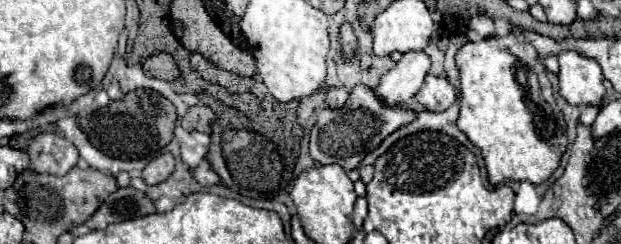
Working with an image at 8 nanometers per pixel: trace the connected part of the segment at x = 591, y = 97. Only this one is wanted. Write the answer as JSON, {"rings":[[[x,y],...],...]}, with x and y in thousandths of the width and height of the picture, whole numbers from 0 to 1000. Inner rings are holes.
{"rings":[[[929,213],[900,230],[900,385],[923,434],[968,434],[974,393],[971,303],[958,246]]]}

